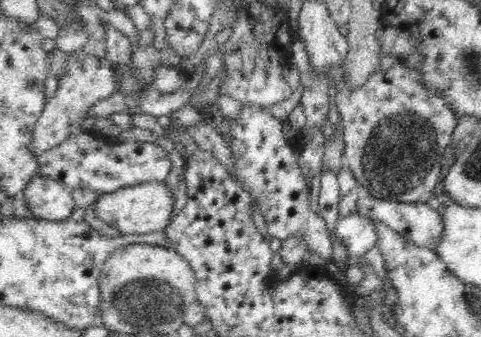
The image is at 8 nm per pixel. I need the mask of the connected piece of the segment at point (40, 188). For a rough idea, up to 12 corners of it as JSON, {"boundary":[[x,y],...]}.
{"boundary":[[34,176],[23,197],[34,217],[71,218],[77,208],[62,182]]}

